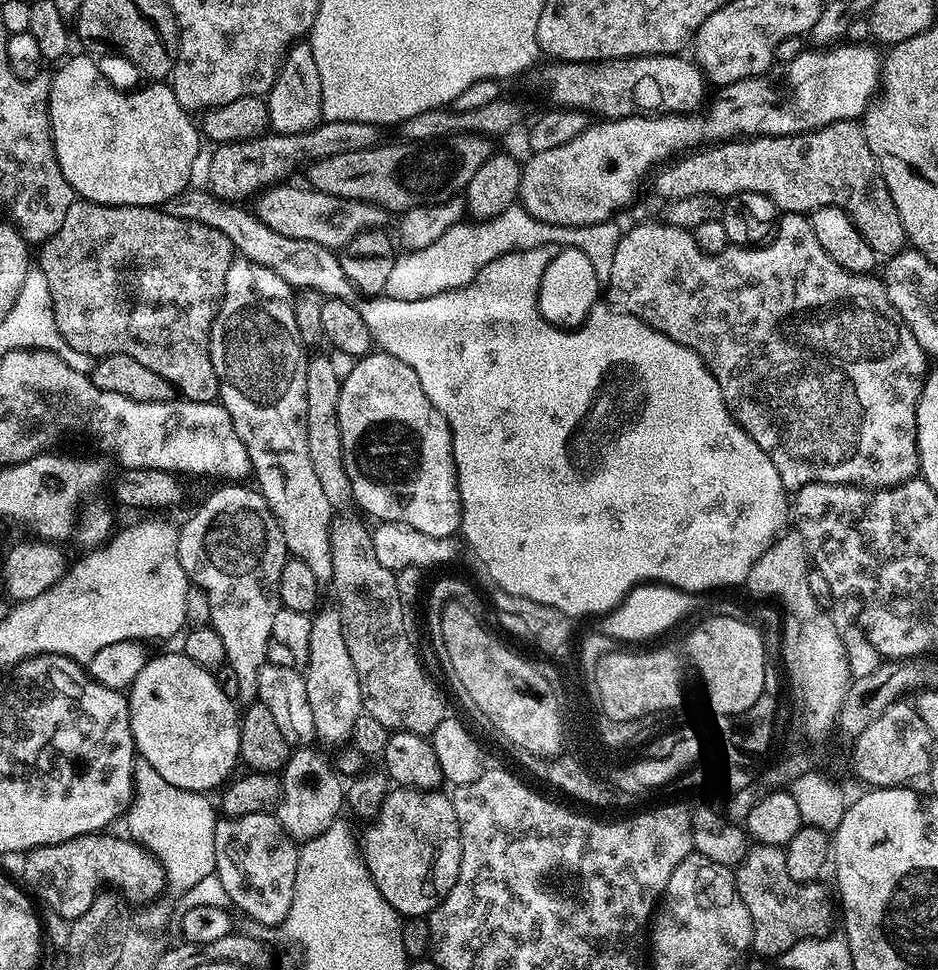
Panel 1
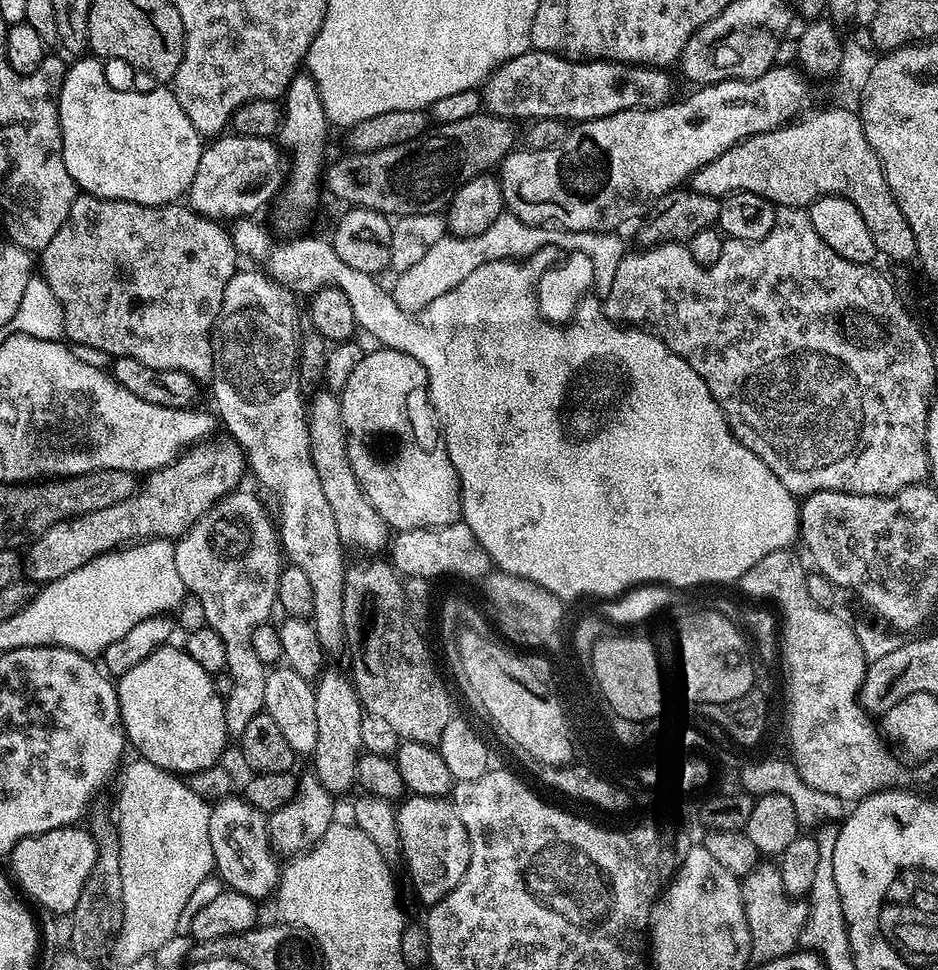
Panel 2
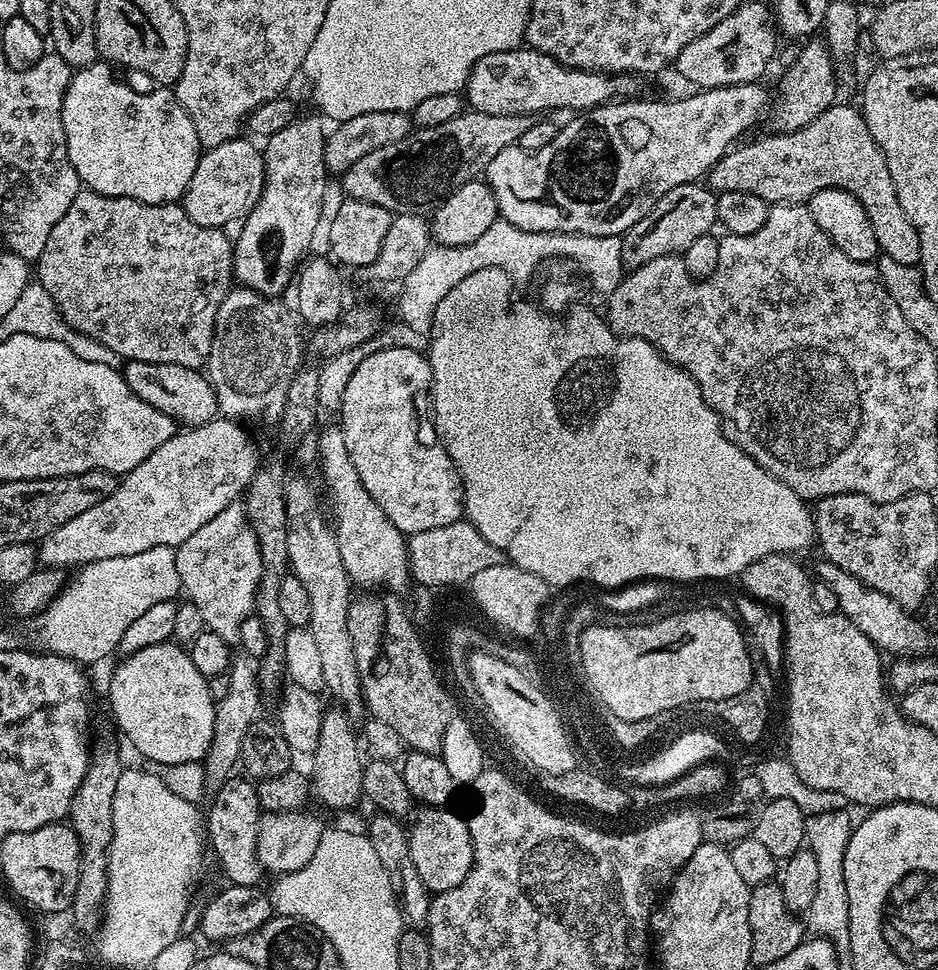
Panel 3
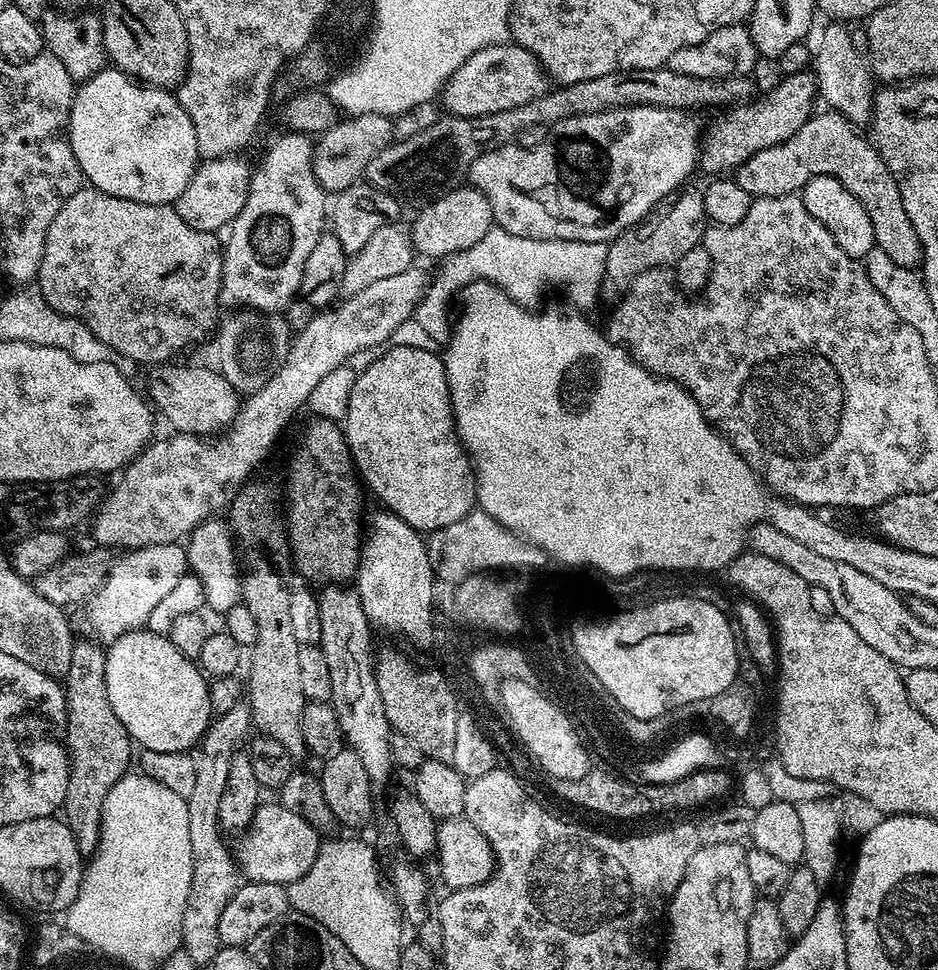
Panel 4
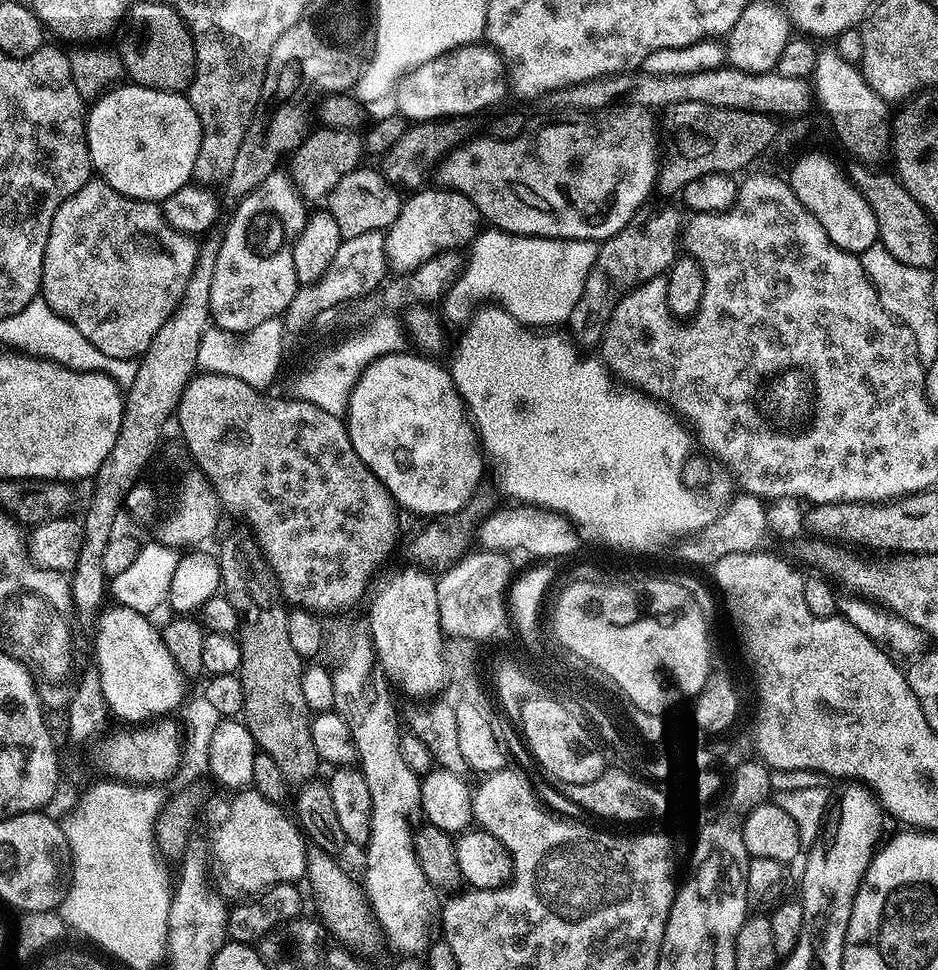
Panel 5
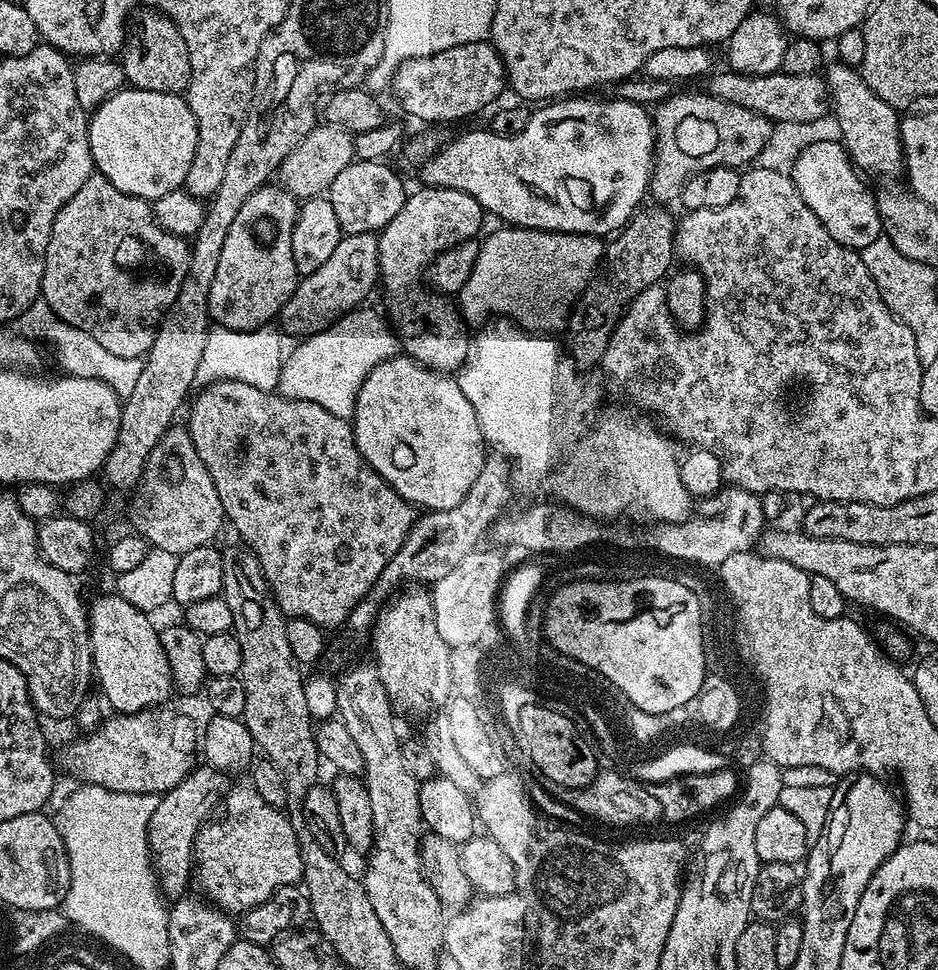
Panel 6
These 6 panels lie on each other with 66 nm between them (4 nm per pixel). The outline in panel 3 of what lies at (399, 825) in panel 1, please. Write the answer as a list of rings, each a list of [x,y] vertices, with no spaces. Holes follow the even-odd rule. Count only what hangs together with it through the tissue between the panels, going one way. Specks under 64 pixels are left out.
[[[448,806],[421,807],[411,821],[412,826],[407,829],[410,856],[414,858],[414,870],[418,870],[418,878],[422,878],[422,882],[432,894],[458,886],[472,868],[472,839],[468,821],[461,813],[459,816],[458,813],[451,812],[452,810]]]

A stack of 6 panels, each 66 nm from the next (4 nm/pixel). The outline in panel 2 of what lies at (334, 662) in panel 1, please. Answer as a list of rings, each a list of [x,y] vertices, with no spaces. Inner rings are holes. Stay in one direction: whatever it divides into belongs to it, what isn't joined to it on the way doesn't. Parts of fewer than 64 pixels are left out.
[[[325,670],[314,684],[318,734],[317,746],[310,755],[310,761],[316,767],[313,769],[318,782],[322,782],[322,786],[326,786],[326,790],[336,798],[356,784],[356,763],[363,749],[362,720],[366,715],[353,681],[345,673],[344,676],[340,672]]]

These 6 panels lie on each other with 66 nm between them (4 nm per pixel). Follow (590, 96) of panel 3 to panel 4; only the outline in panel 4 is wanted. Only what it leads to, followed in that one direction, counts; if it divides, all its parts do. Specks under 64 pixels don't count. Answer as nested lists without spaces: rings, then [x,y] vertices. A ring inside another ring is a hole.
[[[491,44],[470,54],[470,58],[454,70],[442,89],[442,108],[445,113],[454,116],[481,116],[498,110],[514,110],[514,106],[534,102],[534,98],[549,91],[549,88],[550,81],[544,69],[521,44]]]

